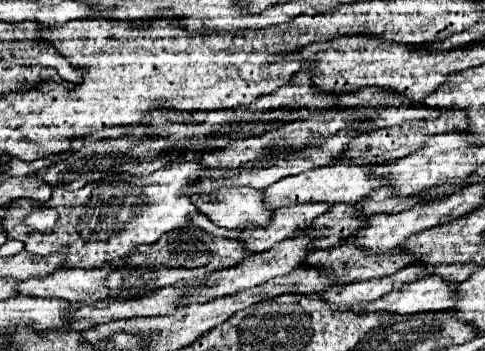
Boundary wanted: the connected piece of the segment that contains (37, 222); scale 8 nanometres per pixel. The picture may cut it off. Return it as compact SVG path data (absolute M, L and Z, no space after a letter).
M38 209L24 219L24 223L36 231L46 231L48 227L54 227L56 221L58 221L58 211L52 209Z

